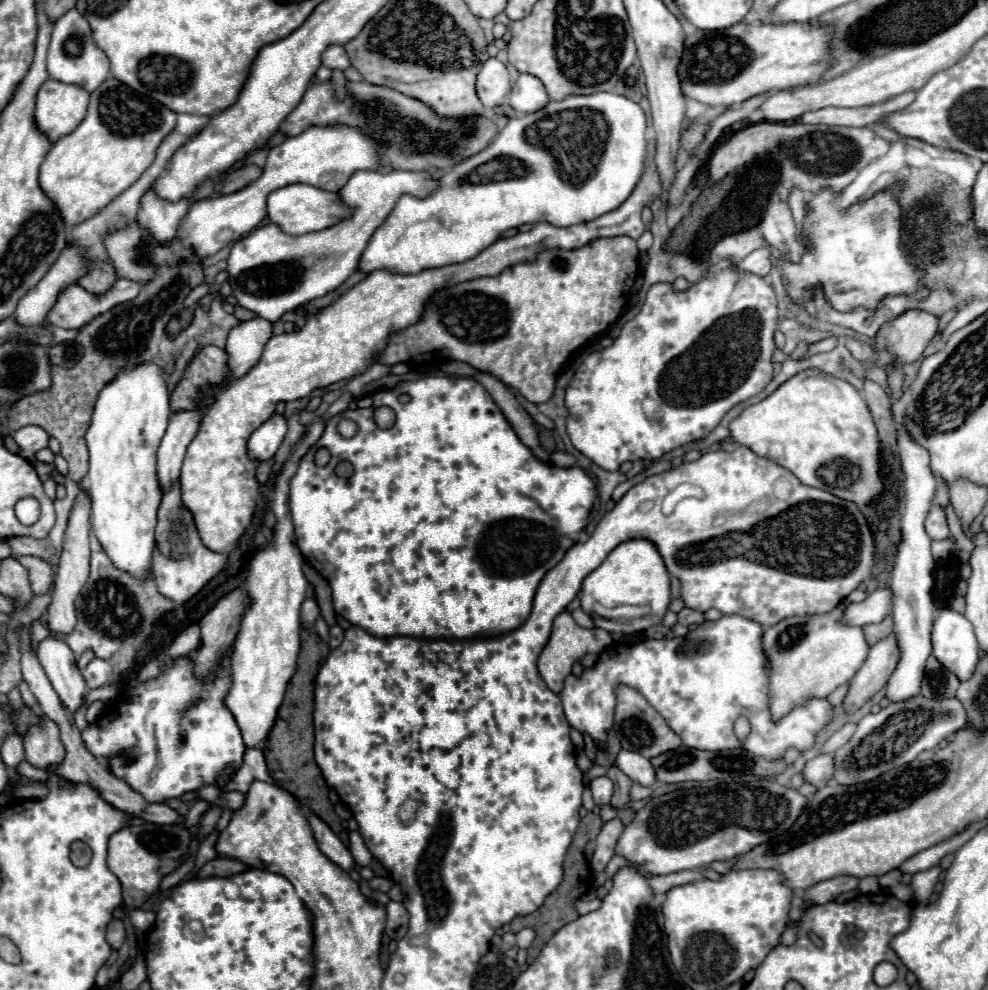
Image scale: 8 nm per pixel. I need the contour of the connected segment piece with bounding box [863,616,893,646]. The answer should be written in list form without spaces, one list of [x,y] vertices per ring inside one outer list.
[[[887,616],[887,618],[885,618],[883,622],[879,622],[879,624],[867,624],[867,626],[863,626],[863,634],[865,634],[865,640],[869,642],[869,646],[873,646],[873,644],[877,644],[879,640],[887,638],[887,636],[891,634],[891,626],[893,626],[891,616]]]

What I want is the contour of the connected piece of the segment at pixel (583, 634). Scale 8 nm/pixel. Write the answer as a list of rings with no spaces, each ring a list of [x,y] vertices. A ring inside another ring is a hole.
[[[561,612],[561,614],[555,618],[555,622],[553,622],[553,632],[551,632],[549,642],[547,642],[547,646],[543,648],[543,652],[541,652],[541,656],[539,656],[539,662],[537,662],[539,674],[541,674],[541,678],[545,680],[547,688],[553,690],[555,694],[559,694],[561,688],[563,688],[563,680],[565,680],[565,676],[571,672],[571,666],[573,666],[575,660],[583,658],[583,656],[589,654],[589,652],[597,652],[597,654],[599,654],[599,652],[603,652],[603,650],[605,650],[607,646],[611,646],[611,644],[613,644],[613,640],[611,640],[611,634],[609,634],[609,632],[605,632],[605,630],[601,630],[601,628],[591,628],[591,630],[581,628],[581,626],[573,620],[573,616],[571,616],[569,612]]]

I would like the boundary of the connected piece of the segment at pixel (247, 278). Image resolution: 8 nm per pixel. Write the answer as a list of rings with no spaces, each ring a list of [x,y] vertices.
[[[355,172],[351,180],[339,190],[341,199],[353,208],[353,216],[349,220],[303,236],[291,236],[277,224],[265,224],[253,230],[233,244],[227,258],[229,284],[233,288],[237,304],[269,322],[277,322],[285,312],[297,310],[313,298],[333,292],[357,270],[361,252],[365,250],[373,232],[391,214],[397,200],[405,192],[419,198],[431,194],[427,190],[427,178],[429,188],[435,188],[437,182],[431,180],[429,172]]]

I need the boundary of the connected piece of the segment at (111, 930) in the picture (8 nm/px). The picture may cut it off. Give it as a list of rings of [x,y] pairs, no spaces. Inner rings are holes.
[[[111,920],[107,926],[107,942],[113,950],[119,950],[125,942],[125,926],[121,920]]]

